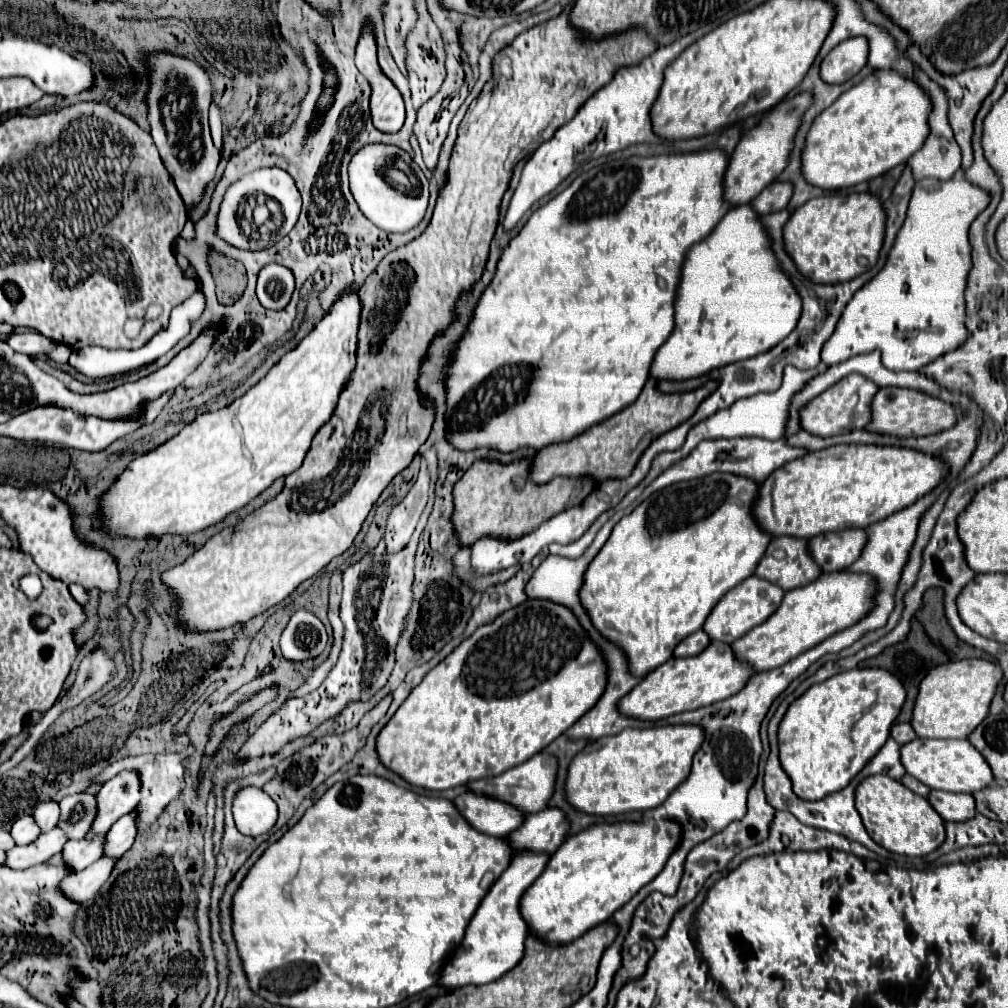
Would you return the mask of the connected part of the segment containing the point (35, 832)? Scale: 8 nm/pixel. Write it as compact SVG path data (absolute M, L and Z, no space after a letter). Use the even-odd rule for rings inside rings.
M22 816L12 824L12 838L16 840L16 844L30 844L40 836L40 826L36 824L36 820L32 816Z

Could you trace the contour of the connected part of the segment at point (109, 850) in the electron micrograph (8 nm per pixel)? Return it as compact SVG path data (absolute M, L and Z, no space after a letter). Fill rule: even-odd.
M132 810L130 814L126 814L124 818L120 818L118 822L112 824L108 838L106 838L106 848L104 854L106 856L116 856L120 858L124 852L128 852L136 840L138 834L138 812Z

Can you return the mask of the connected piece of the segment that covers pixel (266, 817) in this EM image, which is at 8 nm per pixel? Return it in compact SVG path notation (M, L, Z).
M242 788L234 798L236 828L246 836L262 836L270 832L278 820L276 802L260 788Z

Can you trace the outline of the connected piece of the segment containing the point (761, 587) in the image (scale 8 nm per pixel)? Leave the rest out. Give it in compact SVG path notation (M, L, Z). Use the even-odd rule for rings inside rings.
M746 578L742 582L742 586L736 586L732 588L724 600L720 600L710 618L706 618L704 622L704 630L710 634L712 640L720 640L720 642L726 642L726 644L732 644L734 640L742 638L746 632L750 632L754 626L762 624L764 620L770 618L770 614L774 614L774 610L780 606L782 602L782 596L784 596L784 590L780 590L780 586L764 580L764 578Z

